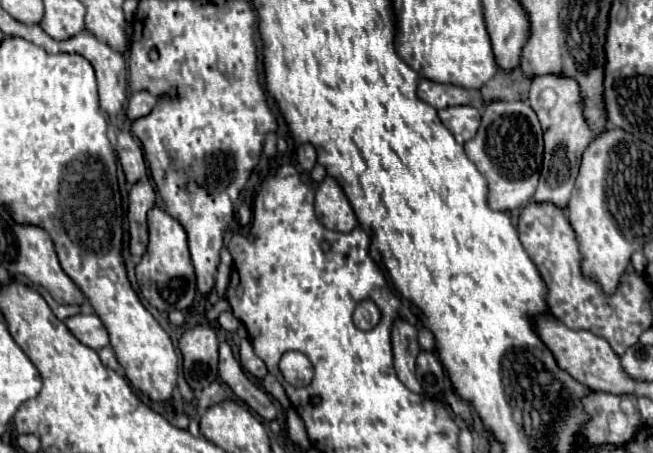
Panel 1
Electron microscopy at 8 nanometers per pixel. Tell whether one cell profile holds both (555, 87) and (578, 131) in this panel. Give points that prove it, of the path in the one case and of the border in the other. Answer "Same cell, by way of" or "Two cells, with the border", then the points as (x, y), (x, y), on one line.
Same cell, by way of (562, 93)

